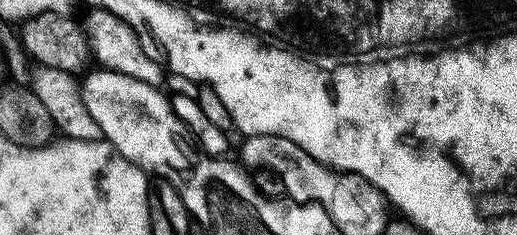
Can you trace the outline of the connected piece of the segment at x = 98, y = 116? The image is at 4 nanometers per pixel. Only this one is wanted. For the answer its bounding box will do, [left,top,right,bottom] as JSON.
[82,69,209,216]

